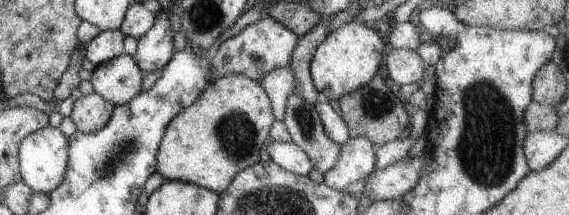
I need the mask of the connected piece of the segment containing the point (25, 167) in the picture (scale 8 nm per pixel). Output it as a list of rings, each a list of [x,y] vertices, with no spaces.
[[[50,125],[33,134],[28,134],[20,142],[18,164],[20,164],[19,178],[32,192],[51,192],[62,182],[62,178],[66,174],[66,166],[68,166],[68,138],[62,134],[59,128],[52,128]]]

